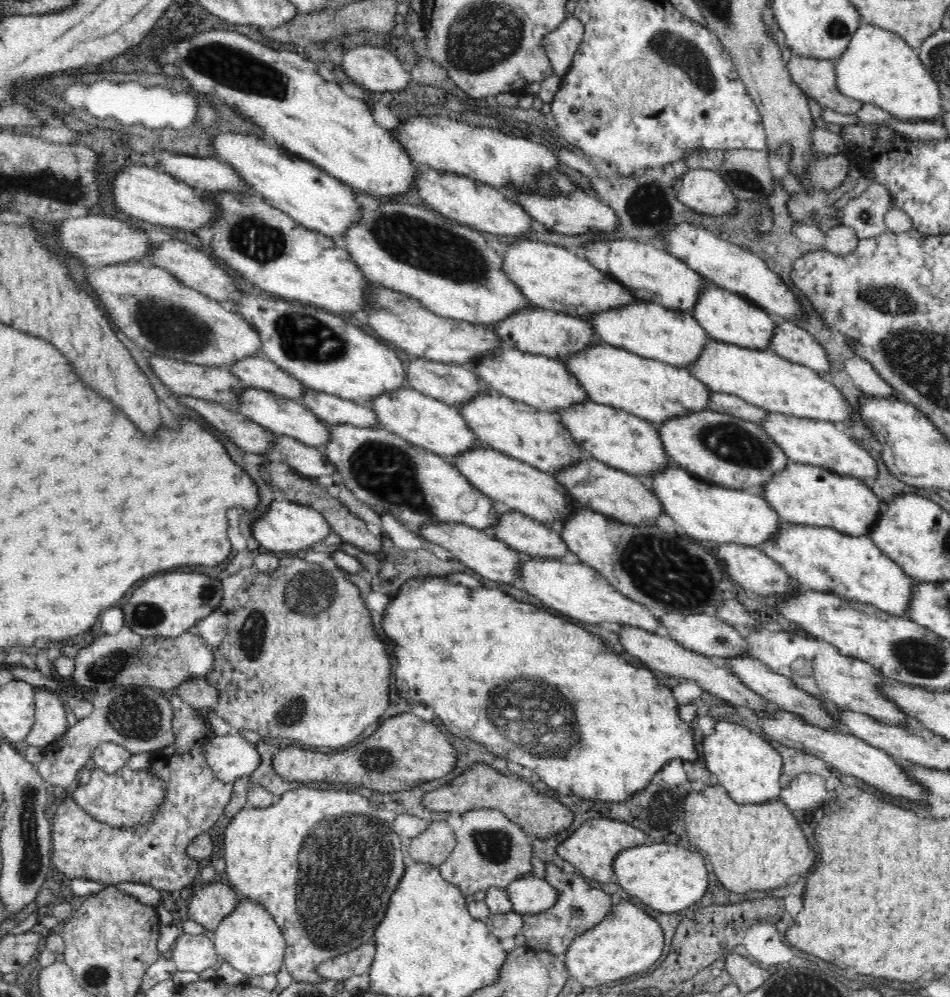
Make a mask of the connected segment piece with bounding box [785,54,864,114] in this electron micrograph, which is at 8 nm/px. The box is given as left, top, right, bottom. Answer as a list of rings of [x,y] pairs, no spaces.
[[[793,54],[786,61],[788,76],[816,106],[825,106],[840,114],[856,114],[864,104],[836,90],[834,61],[806,58]]]

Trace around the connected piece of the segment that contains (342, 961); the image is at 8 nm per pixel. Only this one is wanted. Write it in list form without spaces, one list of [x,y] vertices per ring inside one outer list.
[[[368,941],[358,948],[340,956],[334,956],[318,964],[318,975],[327,979],[345,981],[350,976],[360,976],[369,972],[376,952],[376,943]]]

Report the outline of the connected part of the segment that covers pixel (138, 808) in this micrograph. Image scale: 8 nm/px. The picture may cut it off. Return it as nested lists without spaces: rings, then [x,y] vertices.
[[[127,765],[114,773],[106,773],[98,767],[92,769],[90,782],[86,786],[78,786],[78,790],[74,792],[76,805],[101,823],[113,827],[139,827],[150,823],[158,814],[166,795],[167,785],[156,776],[154,768],[148,766],[141,771],[134,771]]]

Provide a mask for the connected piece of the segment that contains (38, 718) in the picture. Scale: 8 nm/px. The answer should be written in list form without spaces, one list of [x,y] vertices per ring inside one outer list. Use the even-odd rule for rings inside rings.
[[[36,689],[33,694],[34,724],[25,740],[28,746],[46,748],[68,730],[66,708],[56,693]]]

